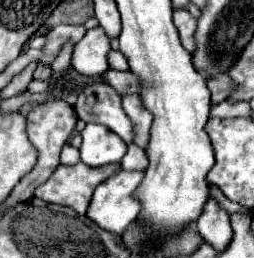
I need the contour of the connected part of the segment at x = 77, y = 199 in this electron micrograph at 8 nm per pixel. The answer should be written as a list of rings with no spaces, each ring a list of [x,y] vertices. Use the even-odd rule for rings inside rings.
[[[76,163],[72,167],[58,165],[50,179],[34,191],[34,197],[46,203],[72,207],[74,211],[78,211],[78,215],[84,215],[96,185],[100,185],[114,171],[118,171],[118,167],[120,165],[88,167],[86,163]]]

